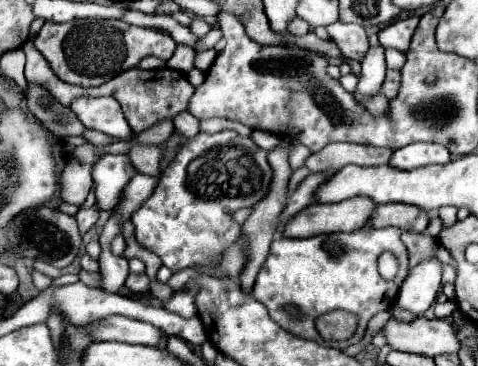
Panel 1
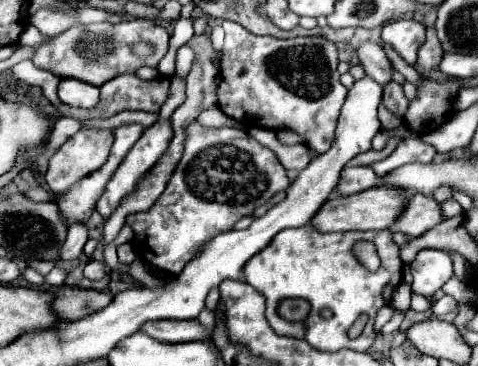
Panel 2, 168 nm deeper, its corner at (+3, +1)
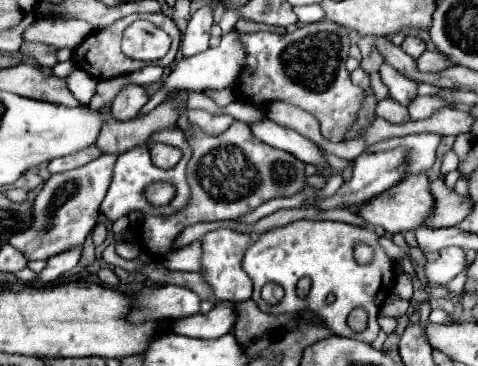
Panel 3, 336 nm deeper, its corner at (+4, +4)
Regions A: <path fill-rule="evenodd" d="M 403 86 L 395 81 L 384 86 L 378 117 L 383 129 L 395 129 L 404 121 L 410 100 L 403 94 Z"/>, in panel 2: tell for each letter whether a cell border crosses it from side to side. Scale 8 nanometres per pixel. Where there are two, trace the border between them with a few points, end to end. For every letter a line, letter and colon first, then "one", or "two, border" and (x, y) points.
A: two, border (382, 103), (390, 113), (402, 121)

